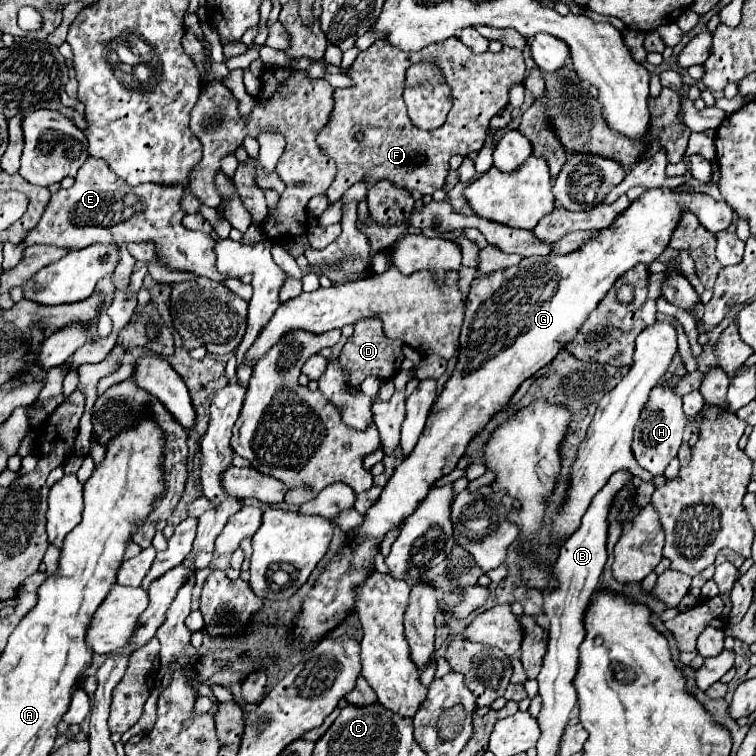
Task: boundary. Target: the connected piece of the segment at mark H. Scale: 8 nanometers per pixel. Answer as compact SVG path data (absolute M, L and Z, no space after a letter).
M664 382L650 394L650 400L642 412L642 420L638 428L634 430L634 456L638 464L648 470L652 476L662 476L670 460L678 454L678 448L682 444L682 434L686 426L686 414L682 412L682 398L672 392L672 388Z

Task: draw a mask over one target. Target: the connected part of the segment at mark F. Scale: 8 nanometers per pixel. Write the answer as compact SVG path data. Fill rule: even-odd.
M448 38L444 42L430 44L430 48L422 48L420 52L402 52L398 48L390 48L390 44L386 44L386 40L374 42L366 52L360 52L358 58L354 60L354 64L348 68L346 76L352 80L352 86L334 90L334 110L318 134L320 150L326 156L334 158L336 166L338 166L338 174L326 192L329 201L339 200L344 192L356 182L364 182L368 188L372 188L382 178L388 178L396 188L406 190L410 194L414 190L418 190L420 194L434 194L436 190L444 188L446 176L450 172L448 160L454 154L466 156L466 154L482 148L484 134L488 130L492 116L496 116L508 104L508 90L514 84L522 84L524 72L526 72L524 52L510 48L510 46L504 46L496 54L490 50L484 54L474 54L458 38ZM416 62L428 62L428 64L434 64L436 68L440 68L442 76L452 92L452 110L450 110L446 122L436 130L416 128L406 112L406 104L402 98L404 76L406 76L406 70Z

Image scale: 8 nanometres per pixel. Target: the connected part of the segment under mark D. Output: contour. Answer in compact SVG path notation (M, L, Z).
M362 318L354 324L354 334L344 344L338 360L340 360L340 364L344 364L344 370L348 370L350 384L360 386L362 380L370 374L378 376L380 380L392 378L400 370L404 354L402 354L402 344L398 344L396 340L386 338L382 322L378 318Z

